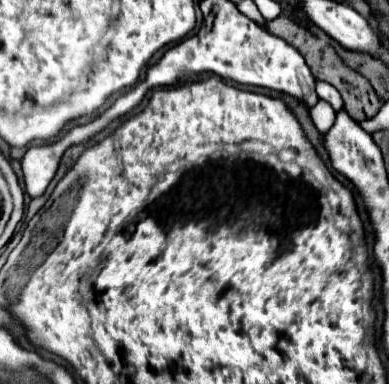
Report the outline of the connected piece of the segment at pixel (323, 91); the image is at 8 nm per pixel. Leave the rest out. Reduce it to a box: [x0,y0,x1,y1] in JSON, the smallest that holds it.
[316,81,344,113]

